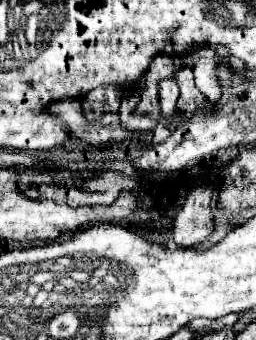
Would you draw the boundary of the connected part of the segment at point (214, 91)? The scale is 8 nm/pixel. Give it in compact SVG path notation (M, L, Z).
M202 58L194 66L194 78L198 90L212 102L216 104L222 96L222 88L216 80L216 62L212 58Z

